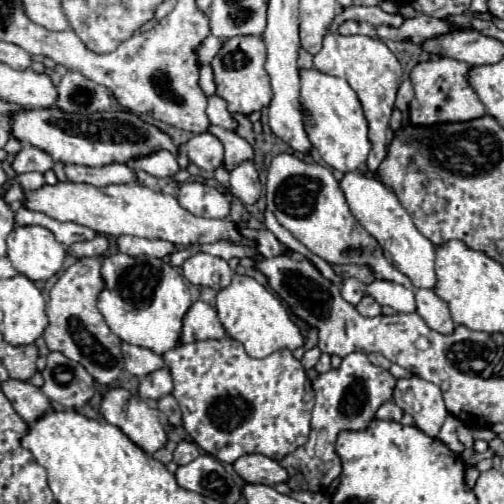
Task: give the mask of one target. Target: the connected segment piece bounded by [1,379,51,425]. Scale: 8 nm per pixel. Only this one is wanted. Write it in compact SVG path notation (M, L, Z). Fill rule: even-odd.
M9 379L5 383L1 383L3 393L7 395L7 399L13 403L15 411L31 425L35 423L39 417L43 417L43 413L47 413L51 409L51 401L43 395L41 389L33 387L29 381L17 381L17 379Z

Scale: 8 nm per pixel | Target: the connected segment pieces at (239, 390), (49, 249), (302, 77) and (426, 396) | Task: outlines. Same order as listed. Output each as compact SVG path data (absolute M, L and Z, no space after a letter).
M231 337L193 341L163 353L173 375L173 397L181 405L189 437L221 463L259 453L281 461L309 437L313 389L299 359L289 349L253 359Z
M39 225L15 227L7 235L7 257L11 265L31 281L47 281L65 261L65 245Z
M299 69L299 103L305 109L305 129L311 145L323 161L341 173L365 167L371 143L367 139L367 119L363 115L357 93L345 79L325 75L317 69Z
M417 375L397 379L393 389L393 401L405 413L417 417L415 425L429 437L437 437L443 421L449 415L441 397L441 389Z

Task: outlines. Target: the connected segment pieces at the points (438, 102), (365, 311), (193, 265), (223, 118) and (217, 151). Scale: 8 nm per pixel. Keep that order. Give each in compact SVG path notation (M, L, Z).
M449 57L431 59L425 63L417 63L411 71L411 83L415 89L415 97L409 105L411 123L413 125L433 125L443 121L471 121L485 115L485 107L477 93L467 83L467 71L471 69L469 63L455 61Z
M365 295L365 297L359 301L357 311L359 311L361 315L365 315L365 317L375 317L375 315L379 315L379 313L381 313L381 305L379 305L373 297Z
M197 253L183 263L183 275L187 277L187 281L191 281L193 285L211 287L215 291L229 285L229 273L233 275L225 259L207 253Z
M211 95L209 97L209 105L207 105L207 117L213 125L219 125L227 131L235 131L237 129L237 121L233 117L233 113L227 109L227 103L219 97L219 95Z
M199 133L187 143L187 157L203 171L215 171L223 163L223 145L213 133Z

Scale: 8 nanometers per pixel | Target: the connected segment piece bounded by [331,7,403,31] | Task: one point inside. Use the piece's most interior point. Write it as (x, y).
(376, 15)

